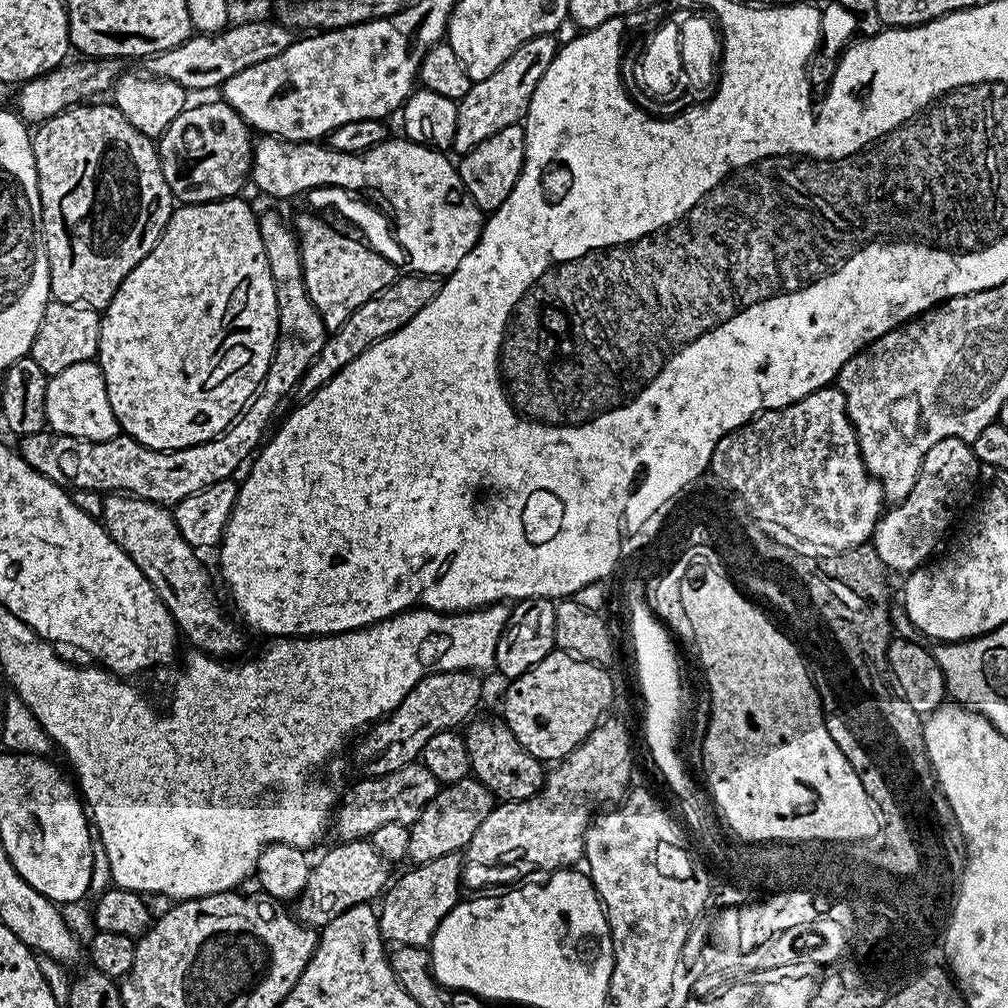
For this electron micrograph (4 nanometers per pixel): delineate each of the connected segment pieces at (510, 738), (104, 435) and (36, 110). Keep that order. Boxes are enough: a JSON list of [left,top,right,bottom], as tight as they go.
[[466,718,545,801],[46,360,121,440],[15,58,122,126]]

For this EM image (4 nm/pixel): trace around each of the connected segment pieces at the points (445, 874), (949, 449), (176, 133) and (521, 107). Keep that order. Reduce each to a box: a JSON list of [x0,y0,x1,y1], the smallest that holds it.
[[378,852,466,948],[871,438,982,574],[157,100,254,204],[452,35,558,154]]

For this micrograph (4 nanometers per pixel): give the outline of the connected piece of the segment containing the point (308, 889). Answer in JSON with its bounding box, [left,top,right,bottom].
[294,839,390,930]

